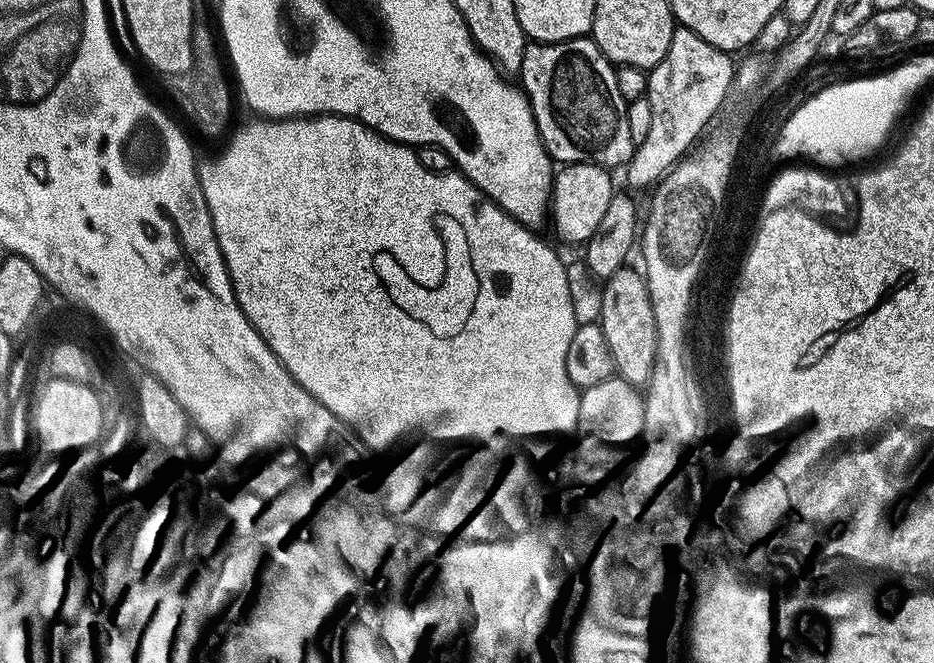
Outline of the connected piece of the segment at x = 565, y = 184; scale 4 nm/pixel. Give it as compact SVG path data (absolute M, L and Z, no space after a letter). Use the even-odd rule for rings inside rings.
M569 164L555 173L550 224L551 227L556 227L556 236L562 243L584 246L594 238L606 209L618 195L612 176L609 169L597 164Z

